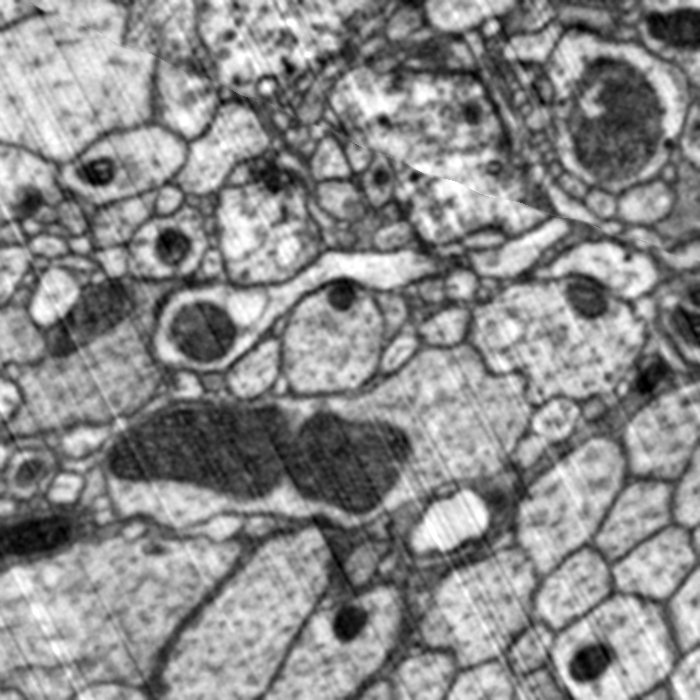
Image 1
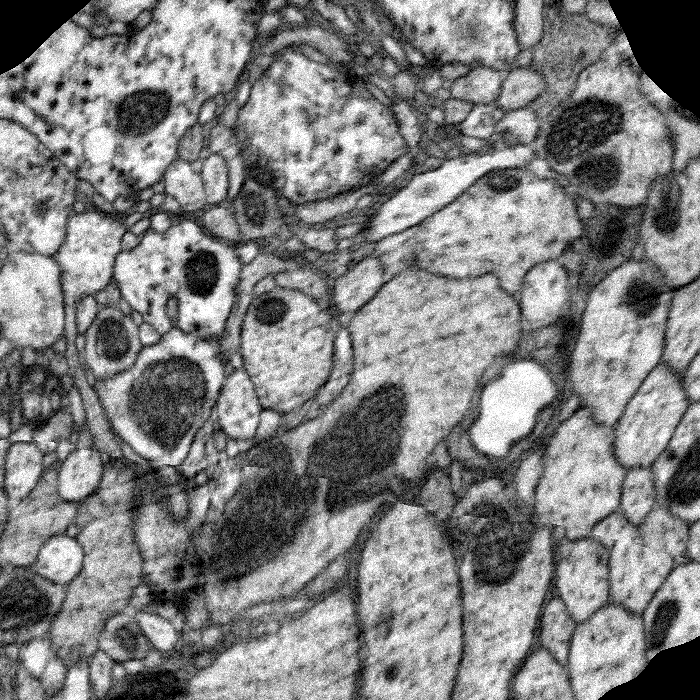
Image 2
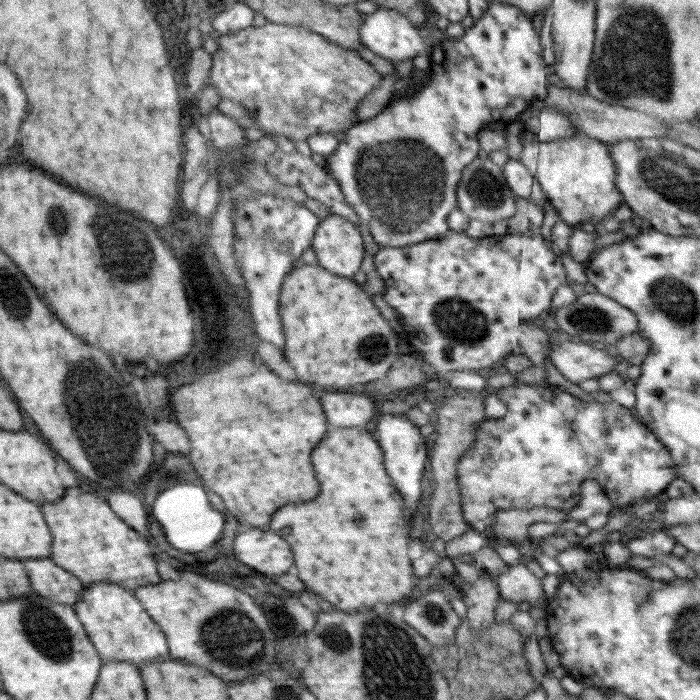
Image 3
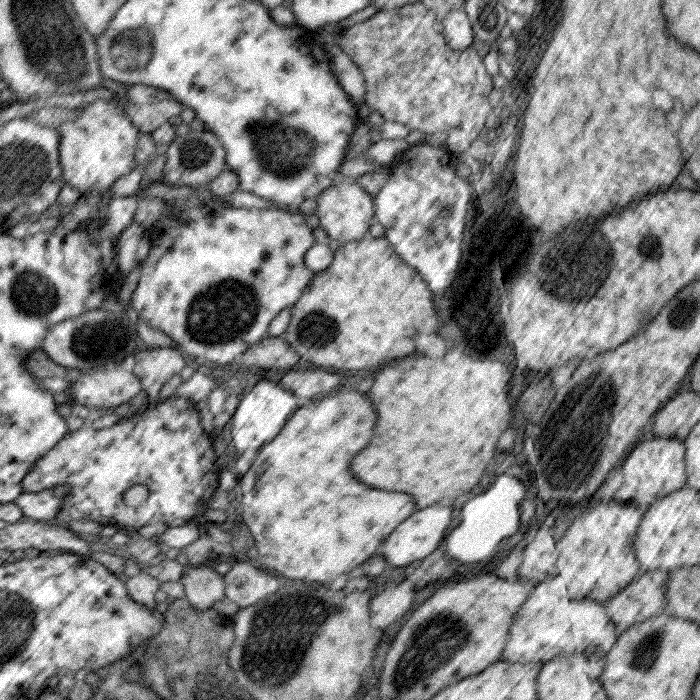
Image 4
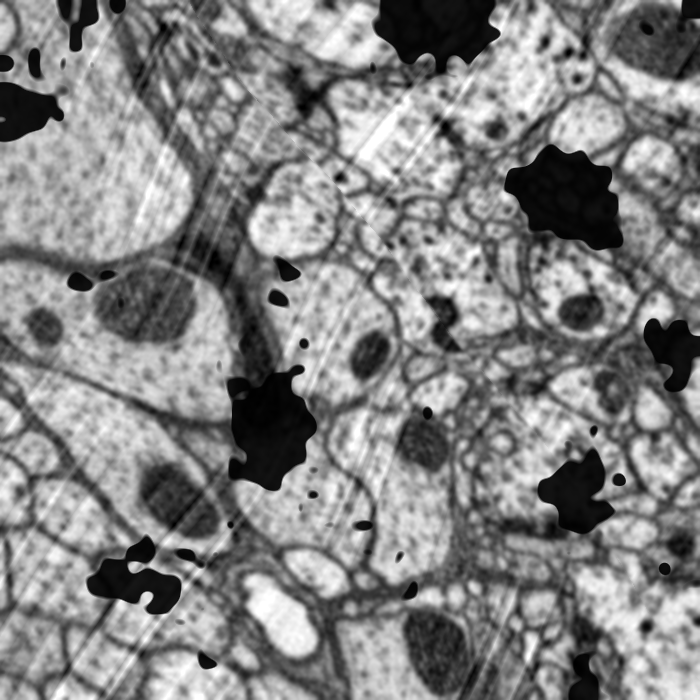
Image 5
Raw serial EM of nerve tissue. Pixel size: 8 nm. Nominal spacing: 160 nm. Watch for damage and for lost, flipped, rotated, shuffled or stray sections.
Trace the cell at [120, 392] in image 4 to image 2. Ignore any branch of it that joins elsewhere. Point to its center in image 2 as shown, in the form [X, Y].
[216, 182]

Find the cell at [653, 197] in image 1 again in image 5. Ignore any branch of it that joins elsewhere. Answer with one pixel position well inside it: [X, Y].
[500, 601]

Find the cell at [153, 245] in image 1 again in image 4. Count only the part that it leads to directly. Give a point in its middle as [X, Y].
[201, 156]

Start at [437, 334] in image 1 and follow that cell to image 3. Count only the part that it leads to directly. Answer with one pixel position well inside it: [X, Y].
[344, 410]

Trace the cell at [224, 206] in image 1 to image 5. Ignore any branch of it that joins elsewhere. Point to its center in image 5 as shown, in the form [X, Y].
[434, 279]

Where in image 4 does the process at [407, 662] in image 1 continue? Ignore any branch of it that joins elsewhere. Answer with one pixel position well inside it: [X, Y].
[657, 469]

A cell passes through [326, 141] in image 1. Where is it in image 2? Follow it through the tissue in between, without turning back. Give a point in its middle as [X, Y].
[182, 181]

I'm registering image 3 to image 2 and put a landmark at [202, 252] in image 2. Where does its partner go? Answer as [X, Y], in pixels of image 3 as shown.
[490, 325]

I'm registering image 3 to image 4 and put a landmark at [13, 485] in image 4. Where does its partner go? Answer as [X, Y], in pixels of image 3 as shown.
[691, 476]

